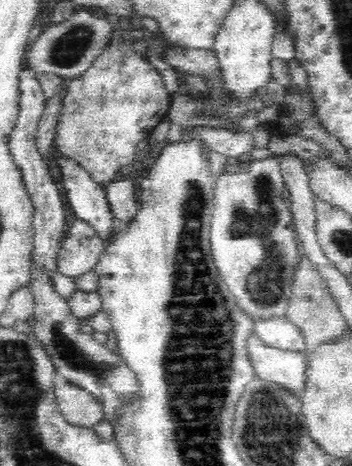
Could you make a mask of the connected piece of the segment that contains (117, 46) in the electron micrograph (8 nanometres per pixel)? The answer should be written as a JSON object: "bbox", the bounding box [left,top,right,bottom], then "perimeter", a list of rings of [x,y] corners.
{"bbox":[53,29,171,184],"perimeter":[[[130,29],[112,30],[110,41],[104,51],[84,73],[69,80],[67,89],[55,127],[53,146],[64,156],[74,158],[84,166],[97,184],[111,182],[122,167],[134,161],[138,149],[136,143],[148,138],[153,128],[166,117],[171,105],[170,91],[166,89],[162,75],[145,56],[139,33]]]}

